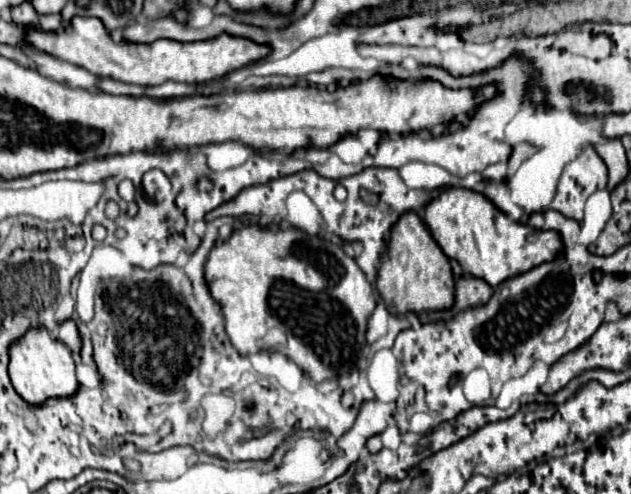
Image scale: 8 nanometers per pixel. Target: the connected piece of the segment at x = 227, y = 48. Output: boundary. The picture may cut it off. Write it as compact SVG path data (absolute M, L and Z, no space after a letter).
M73 17L69 33L27 29L27 39L43 53L85 67L93 75L149 87L161 85L165 81L187 85L201 83L205 79L215 79L225 75L227 71L255 63L269 53L267 45L257 45L249 39L233 39L231 35L219 35L217 39L205 39L197 43L177 43L171 39L159 39L151 45L131 45L125 41L119 41L119 45L115 45L97 17Z

